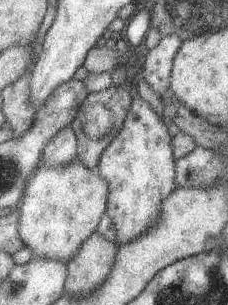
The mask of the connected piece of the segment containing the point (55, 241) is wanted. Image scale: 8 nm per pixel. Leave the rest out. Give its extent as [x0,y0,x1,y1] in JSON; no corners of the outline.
[20,162,110,264]

